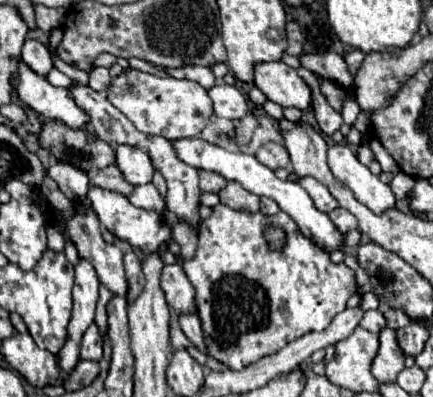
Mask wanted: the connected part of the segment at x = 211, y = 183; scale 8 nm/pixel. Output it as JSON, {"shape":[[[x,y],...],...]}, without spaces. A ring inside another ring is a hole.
{"shape":[[[200,170],[200,190],[202,192],[214,192],[214,194],[218,194],[226,184],[228,182],[222,176],[218,176],[216,172]]]}

